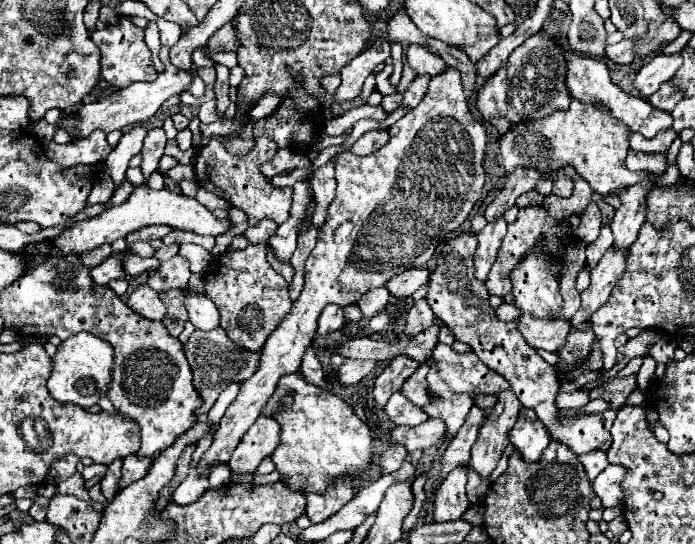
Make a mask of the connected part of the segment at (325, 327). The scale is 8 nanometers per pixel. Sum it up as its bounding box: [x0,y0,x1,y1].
[317,304,345,334]

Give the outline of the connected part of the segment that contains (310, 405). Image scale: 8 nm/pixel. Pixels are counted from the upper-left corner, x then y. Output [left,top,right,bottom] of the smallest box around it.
[261,372,373,494]

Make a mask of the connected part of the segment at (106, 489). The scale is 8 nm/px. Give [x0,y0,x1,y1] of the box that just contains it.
[101,460,123,502]

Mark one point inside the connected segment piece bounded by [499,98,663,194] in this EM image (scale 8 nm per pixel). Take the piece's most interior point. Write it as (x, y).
(597, 153)

